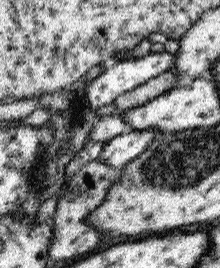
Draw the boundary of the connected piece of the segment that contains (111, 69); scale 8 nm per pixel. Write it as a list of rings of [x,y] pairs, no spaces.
[[[166,52],[110,62],[88,87],[92,109],[111,105],[125,91],[172,69],[172,63],[174,54]]]

